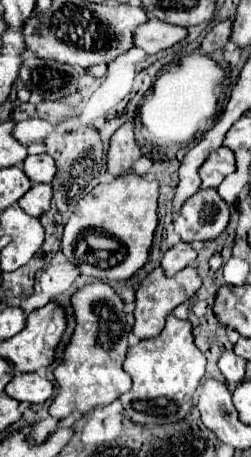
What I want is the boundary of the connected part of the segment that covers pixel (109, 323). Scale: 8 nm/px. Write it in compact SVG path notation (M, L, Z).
M91 282L71 296L73 314L77 320L75 332L63 350L59 366L55 366L53 376L57 382L57 396L51 402L51 416L63 420L73 410L89 412L97 404L111 404L123 392L129 390L131 378L123 370L123 360L127 356L127 336L131 324L123 312L123 300L107 282Z

